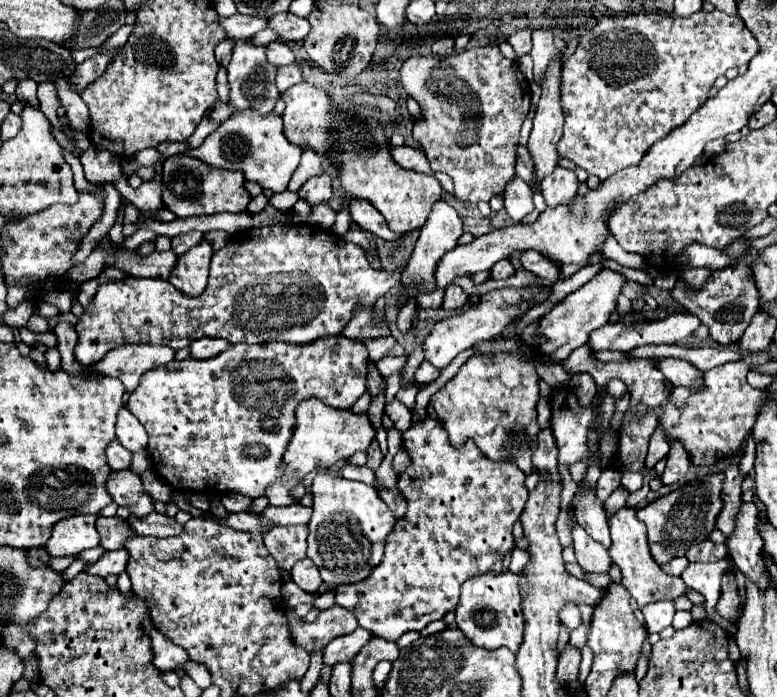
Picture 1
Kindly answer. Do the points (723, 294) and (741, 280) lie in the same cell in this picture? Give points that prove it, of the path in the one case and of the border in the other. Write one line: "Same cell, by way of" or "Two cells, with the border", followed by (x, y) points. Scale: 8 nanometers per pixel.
Same cell, by way of (730, 293)

